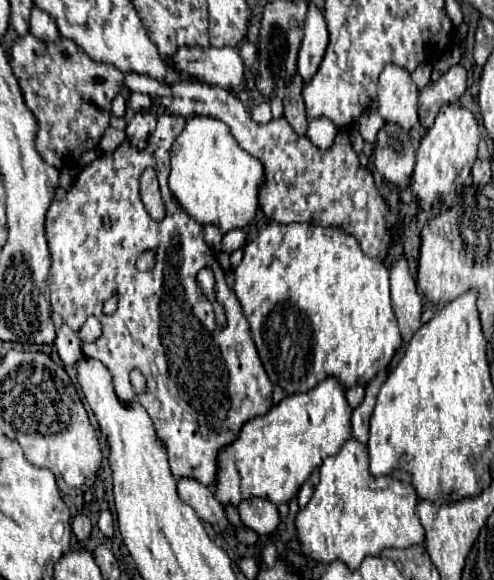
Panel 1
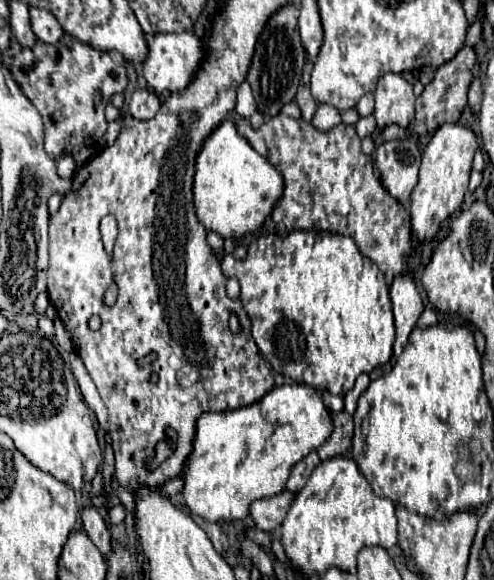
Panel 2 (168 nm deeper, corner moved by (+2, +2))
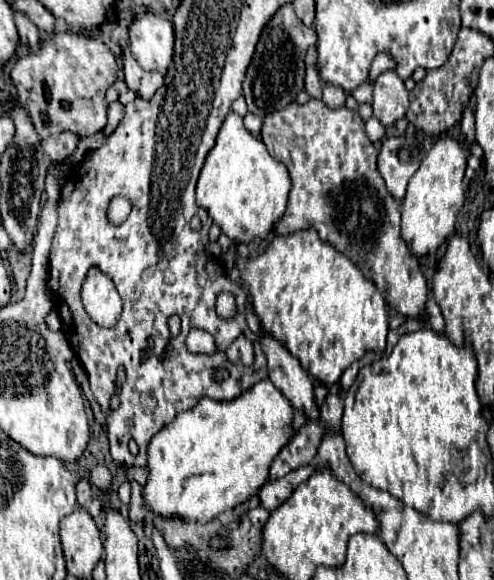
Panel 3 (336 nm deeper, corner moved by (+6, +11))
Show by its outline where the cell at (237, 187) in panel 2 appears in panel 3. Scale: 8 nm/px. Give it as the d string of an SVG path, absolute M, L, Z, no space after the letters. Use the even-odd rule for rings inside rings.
M229 114L219 130L213 150L207 154L205 166L197 182L197 204L203 206L215 224L237 244L263 240L285 214L291 178L287 168L275 160L265 144L249 134L243 118Z

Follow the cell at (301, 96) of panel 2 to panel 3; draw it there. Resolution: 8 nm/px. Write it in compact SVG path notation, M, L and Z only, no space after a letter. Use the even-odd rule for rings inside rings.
M311 46L305 58L305 66L307 66L307 76L305 76L305 90L309 92L311 98L321 98L321 90L323 90L323 80L319 78L317 72L317 48Z

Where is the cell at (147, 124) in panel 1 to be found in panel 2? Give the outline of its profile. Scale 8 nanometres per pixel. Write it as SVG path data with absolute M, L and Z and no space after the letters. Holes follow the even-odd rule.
M139 89L133 93L131 97L131 105L129 105L129 111L135 119L139 121L147 121L147 119L153 119L155 113L159 111L161 103L159 103L159 97L153 93L153 91L147 91L147 89Z

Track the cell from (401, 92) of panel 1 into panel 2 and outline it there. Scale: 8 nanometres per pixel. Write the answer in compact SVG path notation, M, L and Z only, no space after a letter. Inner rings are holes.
M387 73L377 81L375 89L375 111L376 129L372 139L375 146L384 142L381 135L382 129L387 125L401 125L407 127L409 121L415 117L415 95L413 85L403 79L403 75Z

